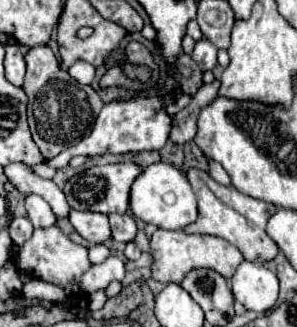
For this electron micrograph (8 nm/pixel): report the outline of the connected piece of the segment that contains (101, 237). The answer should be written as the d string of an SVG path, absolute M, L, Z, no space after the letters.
M71 210L69 222L73 224L73 228L75 228L83 238L87 238L87 240L93 242L93 244L105 244L105 242L111 238L109 218L107 218L105 214Z

